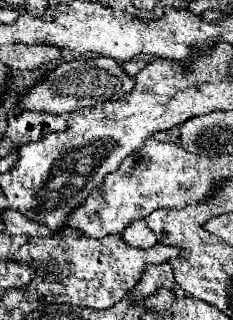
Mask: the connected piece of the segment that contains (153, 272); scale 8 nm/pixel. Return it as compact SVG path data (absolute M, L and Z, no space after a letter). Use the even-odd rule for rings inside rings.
M170 263L150 265L144 271L146 273L140 279L140 285L136 285L136 289L132 289L136 293L136 297L146 297L148 293L156 293L156 289L160 289L160 285L174 289L174 277L172 277Z

